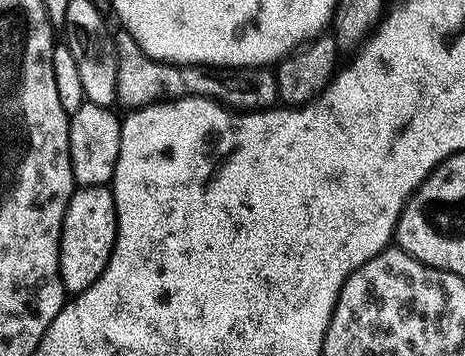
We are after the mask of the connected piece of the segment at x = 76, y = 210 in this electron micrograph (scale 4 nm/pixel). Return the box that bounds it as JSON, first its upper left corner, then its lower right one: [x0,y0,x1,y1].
[59,185,117,295]

